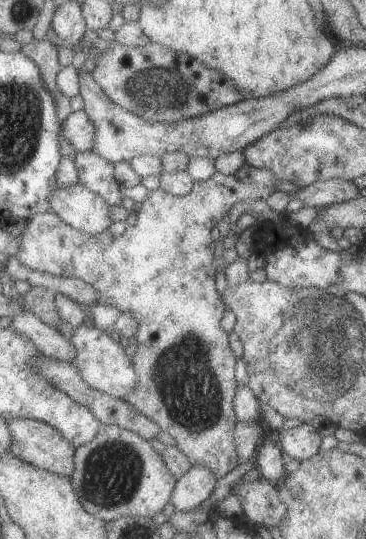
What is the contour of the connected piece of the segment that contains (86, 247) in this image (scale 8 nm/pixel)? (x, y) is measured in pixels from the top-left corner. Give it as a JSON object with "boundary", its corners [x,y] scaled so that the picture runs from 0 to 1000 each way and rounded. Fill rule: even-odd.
{"boundary":[[[669,302],[642,323],[623,325],[607,319],[587,317],[571,330],[557,336],[536,340],[533,353],[511,364],[489,364],[456,356],[445,349],[413,353],[402,367],[388,377],[385,391],[374,397],[377,410],[366,419],[352,419],[333,436],[314,436],[298,425],[292,432],[273,436],[251,436],[232,429],[216,427],[178,412],[161,397],[150,393],[128,397],[104,397],[77,410],[77,419],[63,430],[63,443],[57,445],[57,458],[44,475],[87,499],[98,503],[156,508],[178,514],[210,514],[257,527],[273,538],[273,558],[281,564],[303,564],[331,579],[358,579],[374,594],[380,594],[380,616],[363,629],[377,642],[374,653],[363,657],[363,670],[372,673],[377,692],[385,699],[383,714],[344,738],[363,753],[372,753],[402,774],[426,779],[448,798],[459,798],[464,805],[481,814],[484,827],[495,829],[525,853],[530,863],[555,863],[574,868],[574,874],[590,883],[604,887],[631,872],[642,872],[656,861],[656,846],[648,839],[642,794],[648,788],[645,761],[637,761],[637,735],[645,735],[648,701],[642,701],[642,655],[634,647],[631,627],[623,616],[609,609],[604,592],[617,573],[617,564],[604,547],[593,540],[593,508],[590,494],[582,490],[587,453],[585,443],[577,440],[577,427],[607,410],[617,399],[631,397],[628,390],[648,378],[648,375],[680,375],[683,371],[730,371],[751,354],[757,354],[757,330],[735,314],[710,314]]]}

